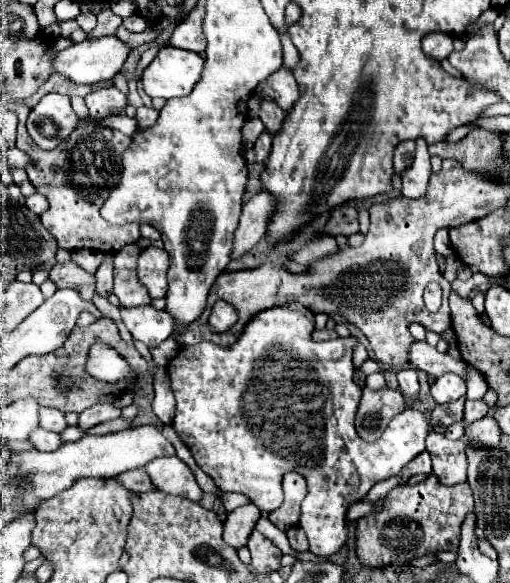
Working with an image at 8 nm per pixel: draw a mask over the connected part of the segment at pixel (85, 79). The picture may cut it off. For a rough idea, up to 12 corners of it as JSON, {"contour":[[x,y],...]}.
{"contour":[[116,36],[84,40],[52,58],[76,84],[114,78],[130,48]]}

